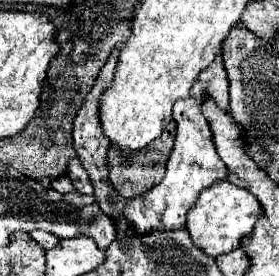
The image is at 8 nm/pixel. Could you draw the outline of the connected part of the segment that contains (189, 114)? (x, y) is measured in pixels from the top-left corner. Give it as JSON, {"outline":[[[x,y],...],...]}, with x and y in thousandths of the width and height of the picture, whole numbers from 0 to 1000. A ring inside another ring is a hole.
{"outline":[[[789,199],[771,207],[767,228],[749,239],[760,239],[753,293],[703,293],[685,322],[681,351],[624,373],[624,438],[638,446],[638,482],[631,482],[631,525],[602,576],[595,634],[581,649],[581,663],[545,678],[523,707],[466,721],[444,757],[452,793],[480,808],[480,830],[495,837],[495,851],[523,851],[538,837],[659,830],[667,764],[695,743],[695,721],[710,721],[703,707],[724,685],[746,685],[810,641],[810,598],[796,591],[796,576],[781,569],[781,554],[767,540],[753,453],[738,446],[738,431],[724,417],[724,373],[738,351],[760,351],[760,359],[774,359],[774,373],[789,388],[803,388],[817,402],[817,279],[810,279],[810,250],[796,236]]]}

